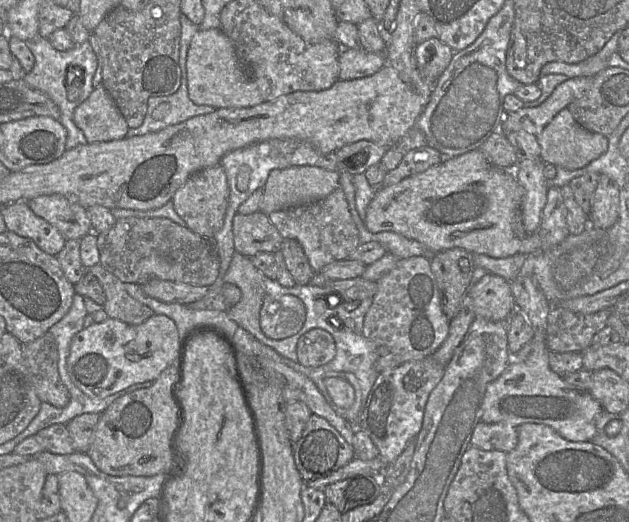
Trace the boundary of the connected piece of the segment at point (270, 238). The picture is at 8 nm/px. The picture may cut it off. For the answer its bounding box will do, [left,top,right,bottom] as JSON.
[233,211,284,257]

